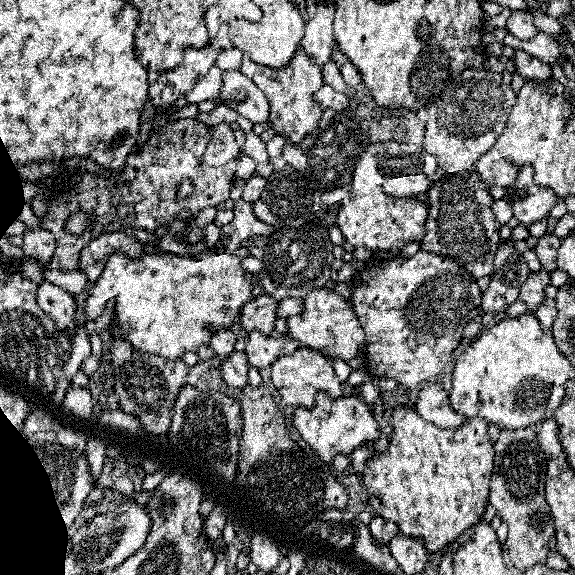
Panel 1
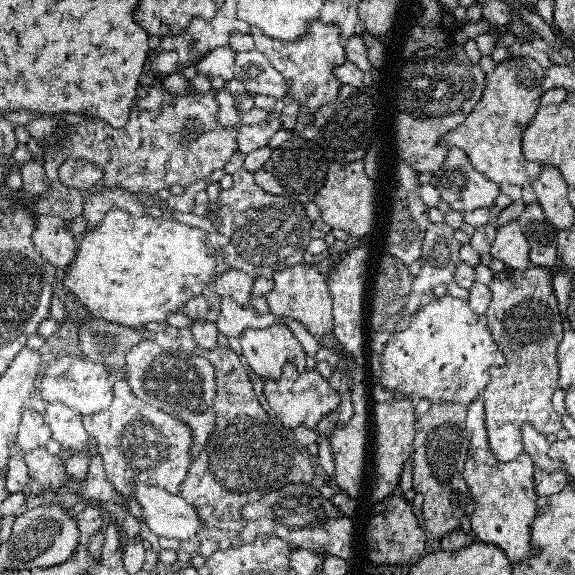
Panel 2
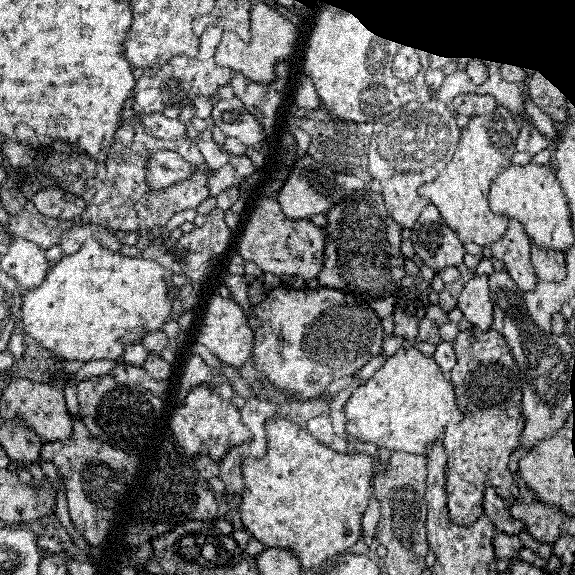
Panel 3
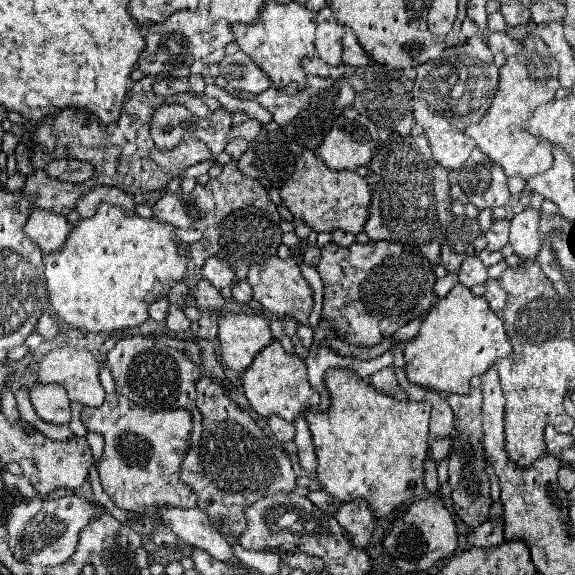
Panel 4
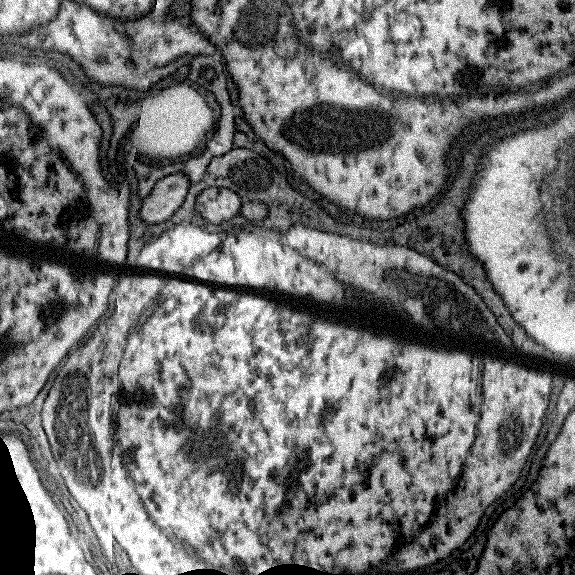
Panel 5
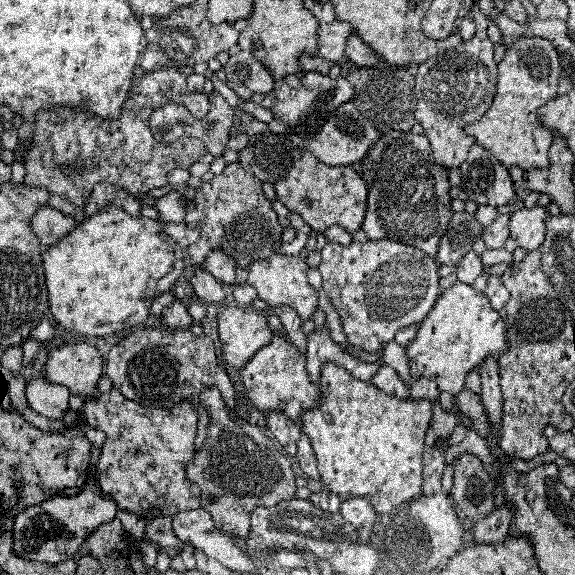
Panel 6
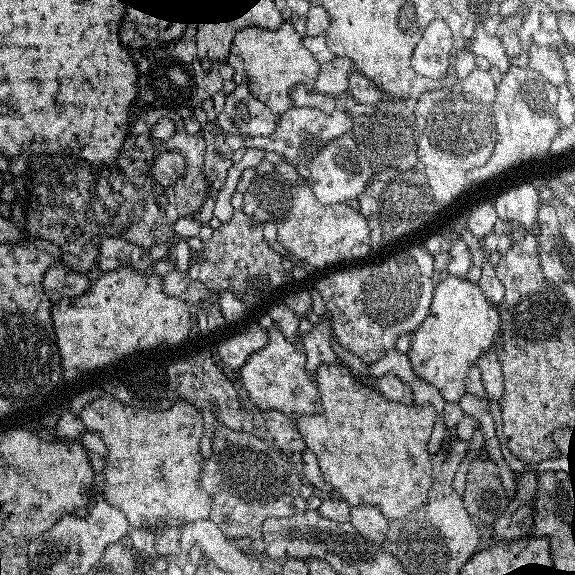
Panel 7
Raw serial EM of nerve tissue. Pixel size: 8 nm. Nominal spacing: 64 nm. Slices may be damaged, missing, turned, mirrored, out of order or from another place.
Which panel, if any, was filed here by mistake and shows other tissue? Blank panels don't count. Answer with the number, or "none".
5

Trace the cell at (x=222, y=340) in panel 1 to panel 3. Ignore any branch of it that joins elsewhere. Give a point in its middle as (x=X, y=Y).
(x=155, y=343)

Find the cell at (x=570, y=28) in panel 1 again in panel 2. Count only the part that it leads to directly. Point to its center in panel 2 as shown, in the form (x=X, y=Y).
(x=546, y=8)

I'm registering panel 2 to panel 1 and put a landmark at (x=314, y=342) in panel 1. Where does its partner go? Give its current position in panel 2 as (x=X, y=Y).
(x=284, y=321)

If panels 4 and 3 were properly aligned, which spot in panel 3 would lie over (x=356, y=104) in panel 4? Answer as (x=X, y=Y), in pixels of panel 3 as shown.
(x=312, y=148)

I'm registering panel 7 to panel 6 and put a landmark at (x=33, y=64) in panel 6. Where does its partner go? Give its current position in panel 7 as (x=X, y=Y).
(x=26, y=109)

